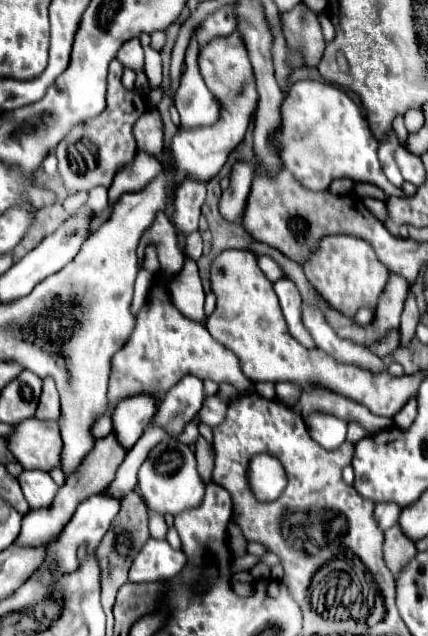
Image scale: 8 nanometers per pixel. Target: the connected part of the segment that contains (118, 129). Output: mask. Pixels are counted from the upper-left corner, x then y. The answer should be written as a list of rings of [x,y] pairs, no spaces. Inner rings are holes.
[[[113,59],[109,65],[109,77],[107,77],[107,109],[99,117],[95,117],[93,123],[89,125],[89,139],[87,139],[85,125],[79,125],[73,131],[69,131],[69,135],[55,149],[55,155],[59,161],[59,173],[69,193],[79,193],[83,189],[91,189],[97,185],[109,187],[115,173],[135,159],[137,145],[135,145],[131,127],[147,109],[147,105],[141,93],[127,91],[121,85],[121,73],[123,73],[121,63]],[[87,143],[89,143],[89,165],[87,165]]]

